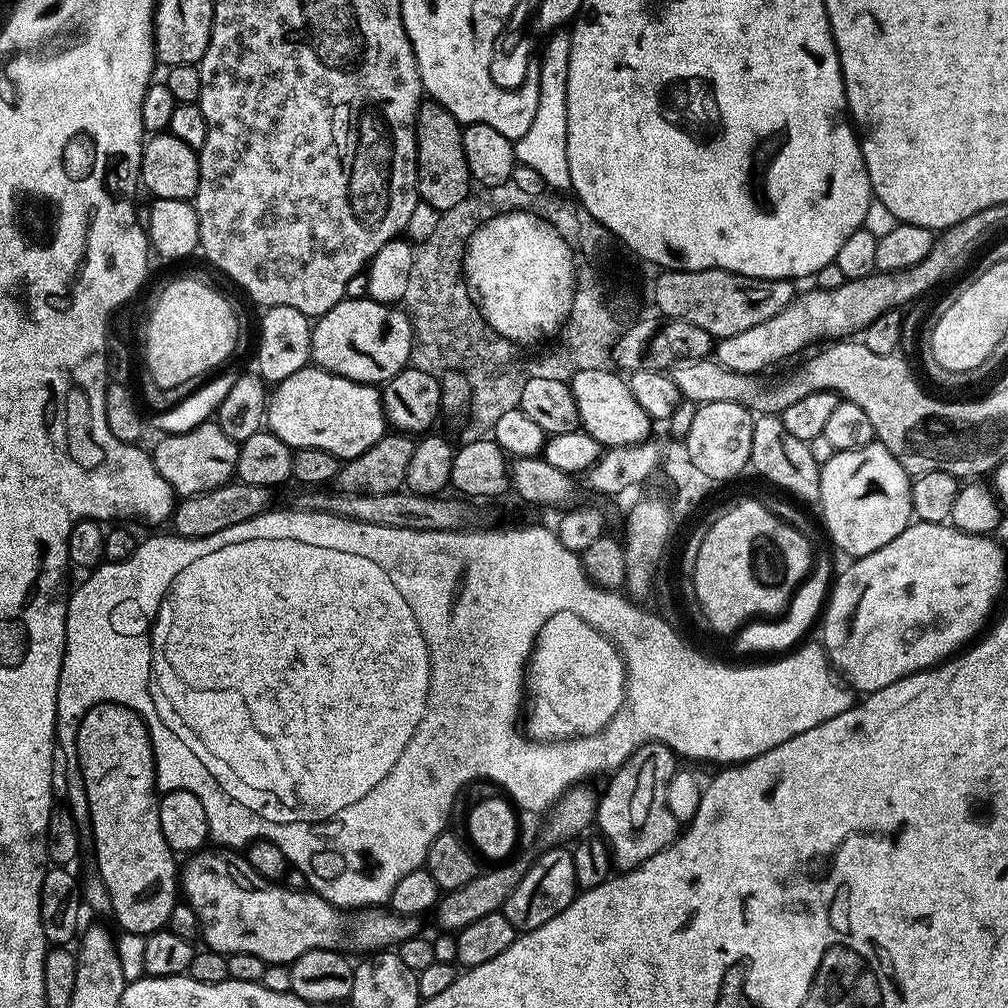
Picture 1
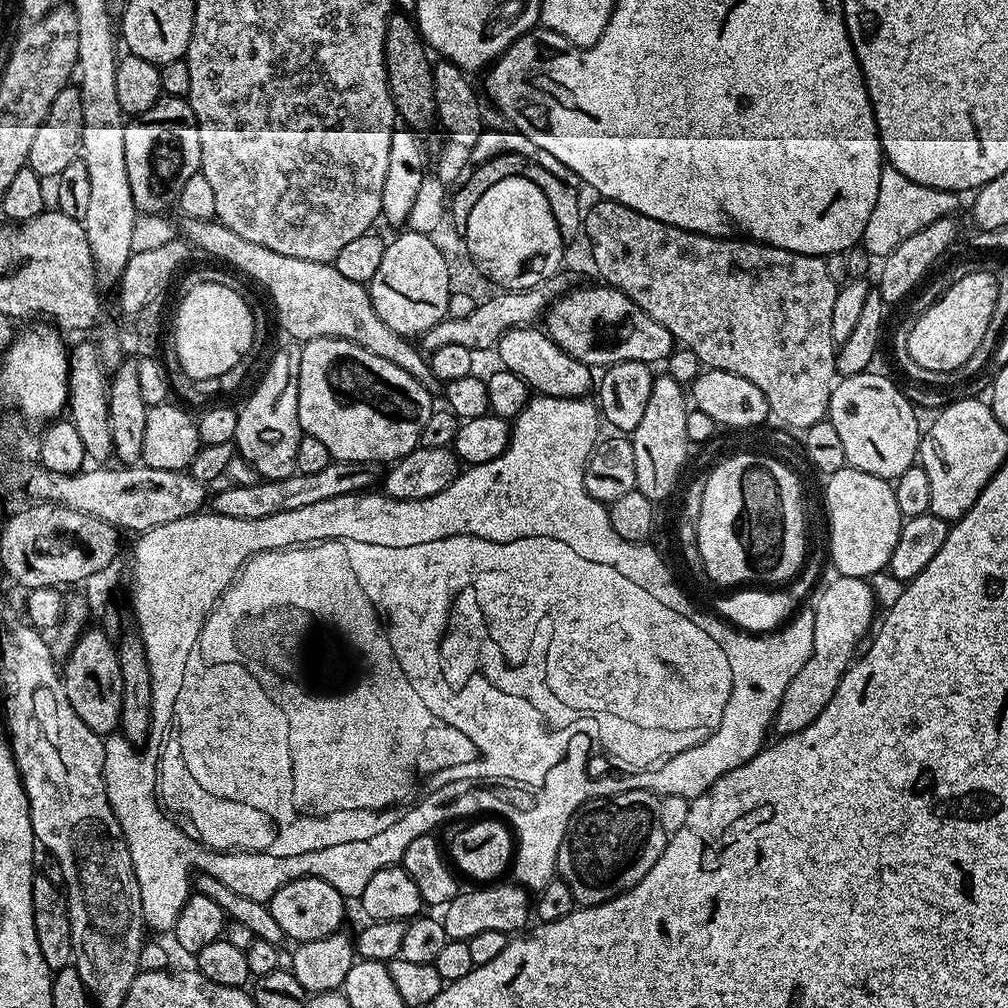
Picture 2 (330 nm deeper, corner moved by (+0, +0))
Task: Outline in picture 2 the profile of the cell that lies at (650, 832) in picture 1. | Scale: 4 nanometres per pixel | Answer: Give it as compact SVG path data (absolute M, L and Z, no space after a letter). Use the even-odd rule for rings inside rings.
M634 789L616 796L605 796L595 806L597 808L592 808L589 812L581 811L575 817L574 823L562 838L556 859L556 876L566 881L580 906L603 904L621 892L630 891L647 874L650 866L658 862L669 838L660 817L660 796L652 791Z

